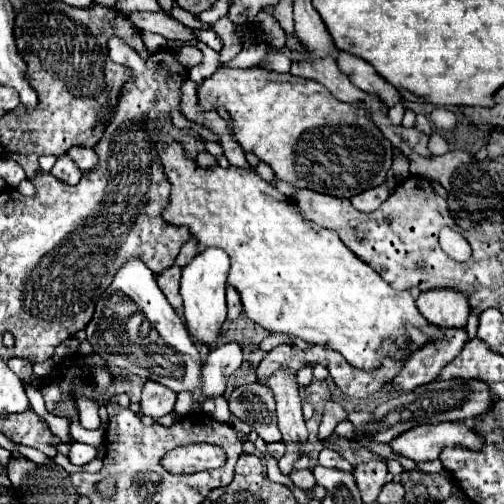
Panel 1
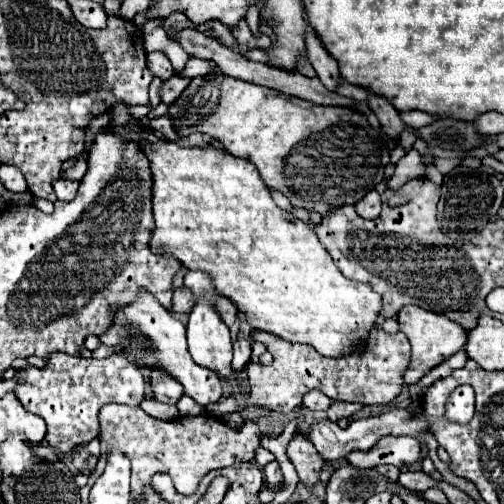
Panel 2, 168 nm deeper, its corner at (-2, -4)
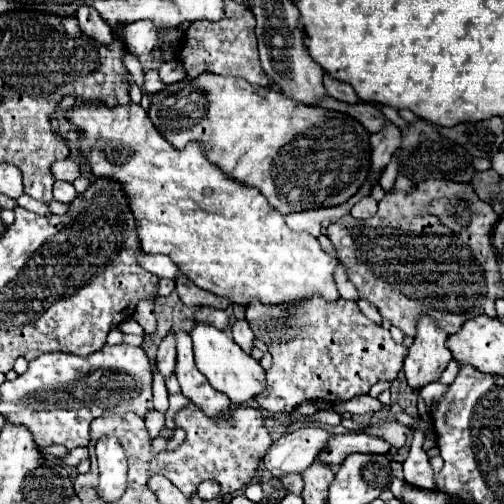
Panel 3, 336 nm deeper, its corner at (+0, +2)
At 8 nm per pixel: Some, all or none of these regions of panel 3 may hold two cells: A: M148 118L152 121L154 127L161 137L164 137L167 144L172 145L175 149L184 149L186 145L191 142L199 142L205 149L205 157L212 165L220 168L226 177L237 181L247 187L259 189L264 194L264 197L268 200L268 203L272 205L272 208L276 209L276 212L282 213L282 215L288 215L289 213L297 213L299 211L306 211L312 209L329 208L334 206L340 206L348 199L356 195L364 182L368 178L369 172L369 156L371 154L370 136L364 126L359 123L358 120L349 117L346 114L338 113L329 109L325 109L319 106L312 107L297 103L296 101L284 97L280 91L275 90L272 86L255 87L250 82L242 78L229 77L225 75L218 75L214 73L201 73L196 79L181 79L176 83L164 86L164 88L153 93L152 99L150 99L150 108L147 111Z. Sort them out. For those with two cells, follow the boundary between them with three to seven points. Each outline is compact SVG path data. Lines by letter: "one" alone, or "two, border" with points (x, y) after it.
A: one

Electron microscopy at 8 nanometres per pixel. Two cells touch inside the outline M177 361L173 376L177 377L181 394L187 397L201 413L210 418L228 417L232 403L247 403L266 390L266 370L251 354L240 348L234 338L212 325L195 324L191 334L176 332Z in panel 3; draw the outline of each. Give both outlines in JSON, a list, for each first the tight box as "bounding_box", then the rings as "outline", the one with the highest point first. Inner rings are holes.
[{"bounding_box":[191,323,266,407],"outline":[[[198,323],[191,332],[191,338],[197,369],[206,376],[215,391],[229,397],[236,407],[247,406],[247,403],[266,390],[266,370],[251,354],[242,350],[225,331],[212,325]]]},{"bounding_box":[173,332,232,418],"outline":[[[176,332],[177,361],[173,376],[177,377],[181,394],[187,397],[201,413],[210,418],[228,417],[232,401],[215,391],[206,376],[197,369],[191,334]]]}]

